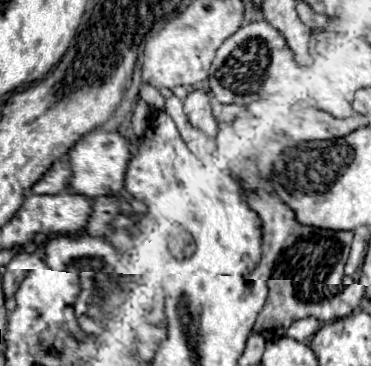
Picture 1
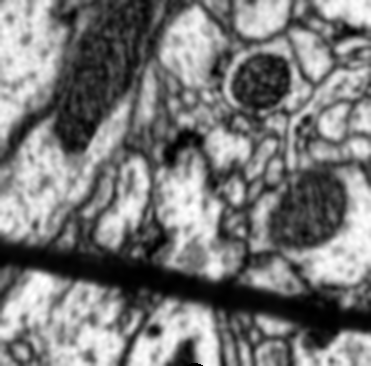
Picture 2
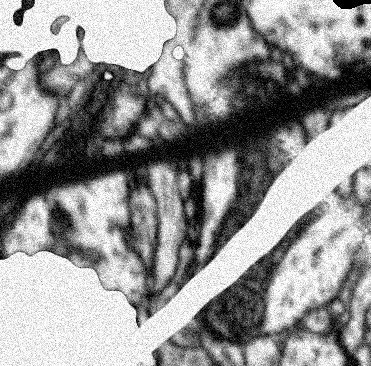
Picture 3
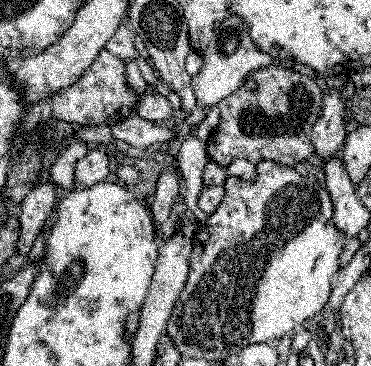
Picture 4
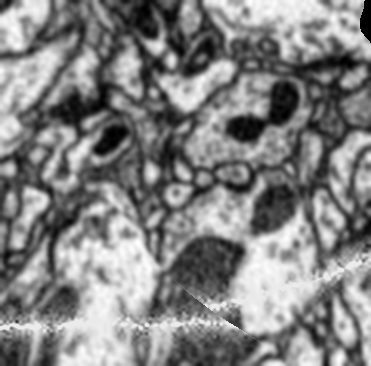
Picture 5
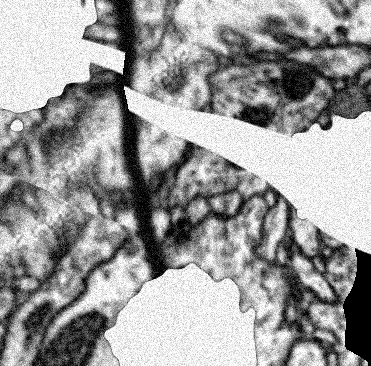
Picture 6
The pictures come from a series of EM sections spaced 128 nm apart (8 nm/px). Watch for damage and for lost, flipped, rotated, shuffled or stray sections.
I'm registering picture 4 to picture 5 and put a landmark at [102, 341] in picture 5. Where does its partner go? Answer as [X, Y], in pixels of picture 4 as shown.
[84, 335]

